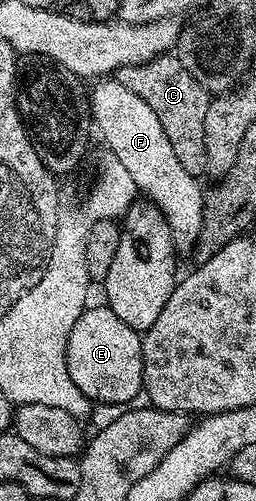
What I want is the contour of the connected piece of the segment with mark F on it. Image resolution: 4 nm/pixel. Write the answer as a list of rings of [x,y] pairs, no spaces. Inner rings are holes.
[[[101,79],[94,85],[97,86],[94,89],[92,86],[89,93],[89,107],[96,132],[97,129],[101,132],[111,157],[127,167],[127,173],[135,179],[138,190],[155,202],[159,211],[163,211],[174,250],[181,255],[192,254],[201,240],[204,223],[206,194],[201,189],[202,182],[179,163],[175,147],[171,147],[171,139],[167,139],[167,131],[163,131],[163,123],[159,123],[159,115],[155,115],[155,111],[151,111],[135,91],[123,87],[123,83],[115,79]]]

